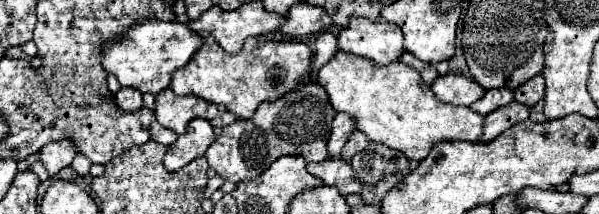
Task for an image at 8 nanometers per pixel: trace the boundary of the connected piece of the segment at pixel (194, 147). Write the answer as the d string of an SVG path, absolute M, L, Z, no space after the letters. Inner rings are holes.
M193 118L193 122L189 122L187 126L187 132L181 134L169 146L169 152L165 156L165 168L169 172L183 168L187 162L203 156L213 142L215 142L213 126L203 118Z

